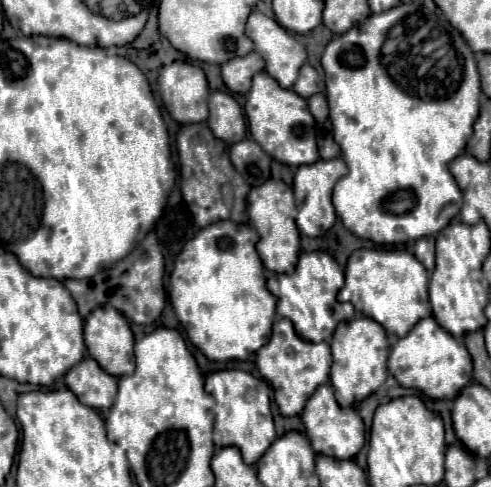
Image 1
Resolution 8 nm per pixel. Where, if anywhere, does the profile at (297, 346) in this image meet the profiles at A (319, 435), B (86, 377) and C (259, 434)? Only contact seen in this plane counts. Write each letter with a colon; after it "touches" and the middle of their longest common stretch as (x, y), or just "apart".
A: touches (310, 396)
B: apart
C: touches (270, 389)

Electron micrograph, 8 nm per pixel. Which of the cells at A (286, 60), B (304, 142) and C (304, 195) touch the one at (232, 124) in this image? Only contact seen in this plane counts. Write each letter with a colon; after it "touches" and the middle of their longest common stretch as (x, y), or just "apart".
A: apart
B: touches (246, 121)
C: apart

